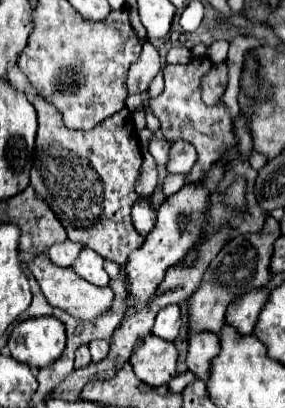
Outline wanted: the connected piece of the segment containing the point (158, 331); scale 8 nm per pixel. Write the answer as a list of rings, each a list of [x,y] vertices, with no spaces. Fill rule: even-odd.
[[[174,304],[174,306],[166,306],[158,312],[156,316],[156,322],[154,322],[154,328],[152,328],[152,334],[164,338],[164,340],[176,340],[178,338],[178,332],[180,332],[180,326],[182,326],[182,316],[180,316],[180,306]]]

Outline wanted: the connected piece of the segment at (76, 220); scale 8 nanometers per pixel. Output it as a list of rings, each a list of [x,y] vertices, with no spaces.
[[[40,94],[32,100],[36,114],[38,114],[38,136],[36,136],[36,148],[34,148],[34,166],[30,172],[30,182],[36,190],[36,194],[46,200],[46,204],[54,210],[58,220],[68,232],[68,240],[80,242],[86,248],[92,248],[100,256],[116,262],[118,266],[124,266],[130,252],[142,246],[142,236],[136,234],[134,224],[130,220],[130,208],[140,198],[134,192],[134,182],[140,172],[142,164],[142,152],[136,138],[132,112],[128,108],[122,108],[114,116],[98,122],[88,132],[74,132],[68,130],[62,124],[62,114],[48,104]]]

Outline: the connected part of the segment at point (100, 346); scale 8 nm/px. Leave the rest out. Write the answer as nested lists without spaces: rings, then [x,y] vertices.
[[[92,340],[88,346],[90,346],[92,362],[100,362],[106,358],[106,354],[108,354],[108,342],[106,340]]]

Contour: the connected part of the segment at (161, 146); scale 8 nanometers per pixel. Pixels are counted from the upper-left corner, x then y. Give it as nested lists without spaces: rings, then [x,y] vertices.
[[[154,136],[148,144],[148,152],[154,156],[156,160],[156,166],[158,166],[158,180],[162,182],[166,178],[166,156],[168,156],[168,150],[170,150],[170,142],[164,140],[164,138],[158,138]]]

